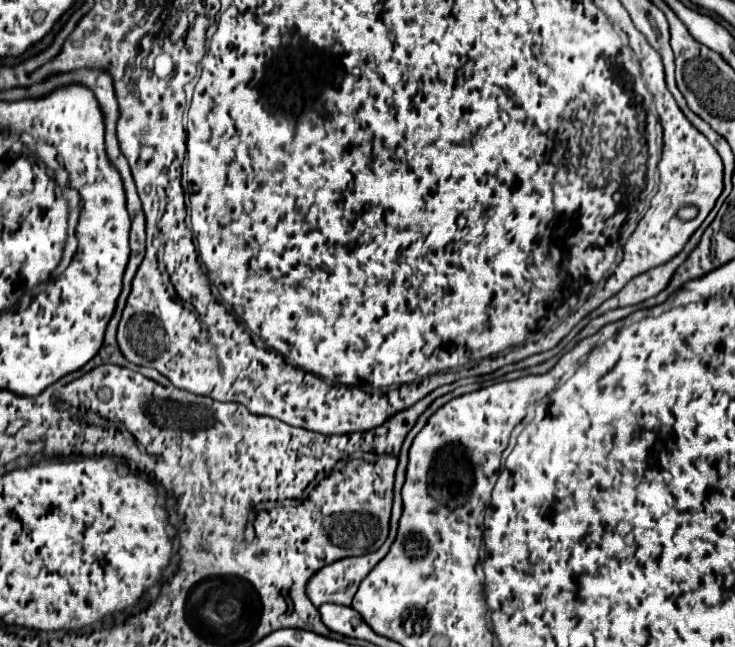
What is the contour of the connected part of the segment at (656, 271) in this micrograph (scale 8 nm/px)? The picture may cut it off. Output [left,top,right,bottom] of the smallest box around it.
[592,246,690,318]

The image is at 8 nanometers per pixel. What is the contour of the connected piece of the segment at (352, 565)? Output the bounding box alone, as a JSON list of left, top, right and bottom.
[306,552,380,608]

